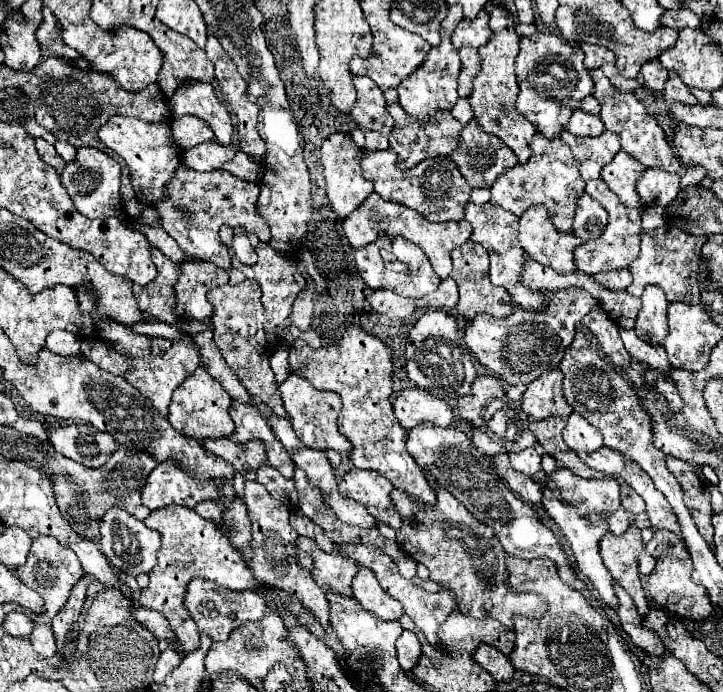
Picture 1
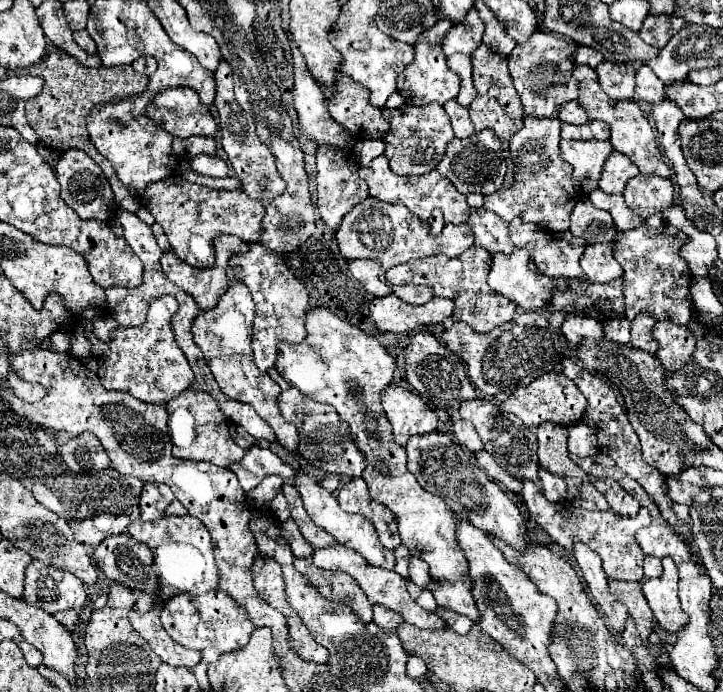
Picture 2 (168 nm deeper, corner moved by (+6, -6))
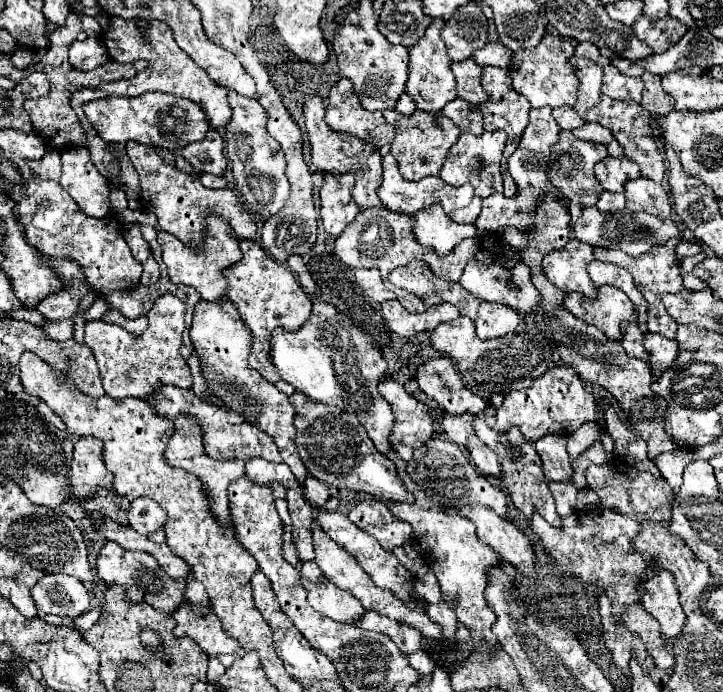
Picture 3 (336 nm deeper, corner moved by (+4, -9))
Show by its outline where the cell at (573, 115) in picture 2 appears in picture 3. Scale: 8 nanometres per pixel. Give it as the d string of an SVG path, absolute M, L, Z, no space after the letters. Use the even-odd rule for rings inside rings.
M558 106L552 110L552 114L554 114L554 120L558 122L558 126L564 130L574 130L584 124L584 120L580 120L580 116L574 112L572 106Z

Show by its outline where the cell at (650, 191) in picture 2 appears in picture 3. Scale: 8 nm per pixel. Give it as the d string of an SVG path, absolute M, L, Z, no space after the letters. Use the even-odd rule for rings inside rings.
M636 178L624 184L626 192L626 208L634 212L648 212L658 218L670 216L670 196L662 184L656 184L648 178Z

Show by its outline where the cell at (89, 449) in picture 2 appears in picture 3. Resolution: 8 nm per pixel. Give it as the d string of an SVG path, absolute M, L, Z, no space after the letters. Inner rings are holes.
M82 436L74 446L70 494L74 500L94 498L98 488L112 488L112 474L104 466L104 444L94 436Z

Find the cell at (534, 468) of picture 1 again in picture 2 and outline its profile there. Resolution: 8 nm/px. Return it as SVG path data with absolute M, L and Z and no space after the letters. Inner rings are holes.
M522 481L522 483L524 483L522 499L524 499L530 515L536 519L536 523L540 527L546 529L546 533L556 543L560 543L566 549L572 549L572 541L576 537L600 555L600 559L604 563L604 571L606 571L608 577L622 579L622 581L640 581L642 579L644 553L638 547L636 531L650 523L650 513L644 507L640 509L640 513L634 519L622 517L622 515L614 513L612 509L608 509L608 511L588 511L584 507L572 507L570 503L564 503L564 501L562 503L550 503L546 499L544 491L540 491L536 483L532 483L532 481Z

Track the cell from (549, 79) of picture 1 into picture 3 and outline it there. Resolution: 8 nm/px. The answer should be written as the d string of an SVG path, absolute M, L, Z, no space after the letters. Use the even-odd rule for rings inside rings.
M544 34L536 48L514 52L510 62L510 76L514 82L514 90L526 96L532 108L540 108L540 106L556 108L564 104L572 106L578 94L578 78L574 76L574 70L568 62L572 54L574 54L572 42L554 34Z

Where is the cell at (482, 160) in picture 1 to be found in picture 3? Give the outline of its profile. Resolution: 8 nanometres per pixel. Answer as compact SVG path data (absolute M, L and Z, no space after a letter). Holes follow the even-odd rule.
M502 130L496 132L484 132L482 136L474 134L462 134L448 152L448 158L440 170L440 178L450 184L450 186L462 186L462 184L472 184L474 194L480 198L490 196L492 192L502 192L502 172L500 172L500 160L502 152L506 146L506 134Z

